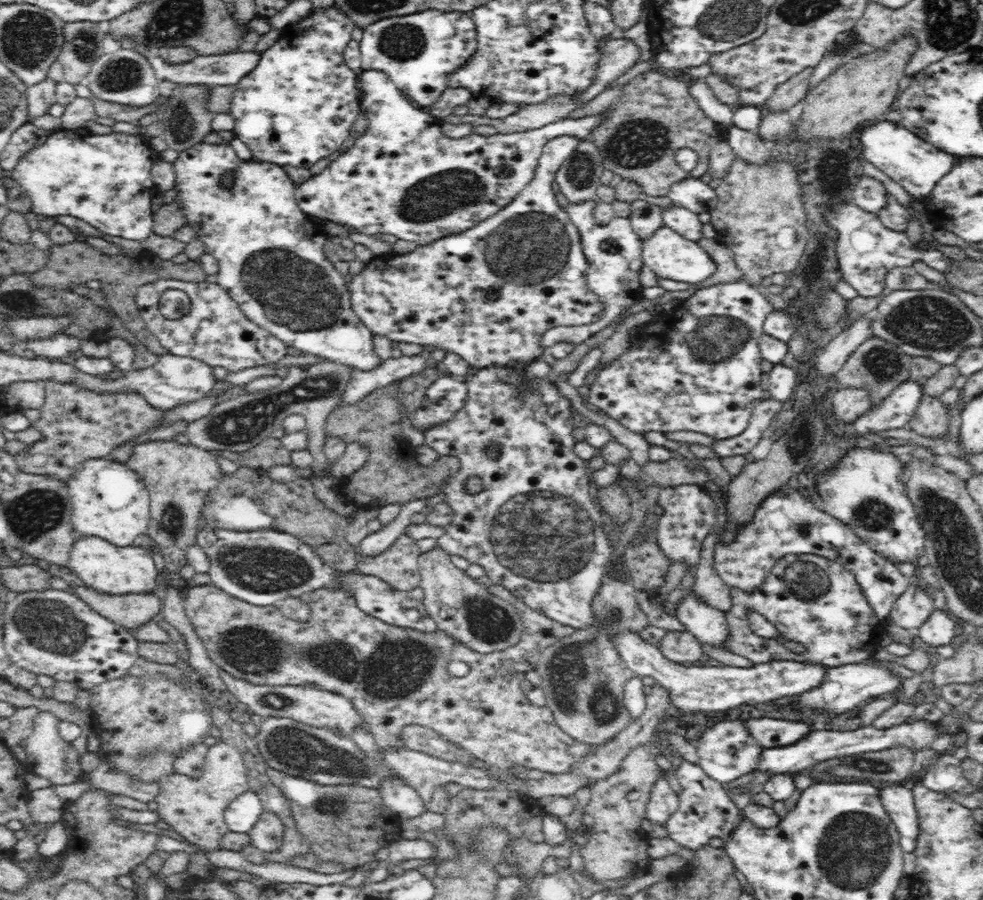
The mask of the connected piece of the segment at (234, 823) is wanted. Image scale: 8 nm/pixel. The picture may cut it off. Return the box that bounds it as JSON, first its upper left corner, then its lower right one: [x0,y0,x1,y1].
[224,790,263,833]

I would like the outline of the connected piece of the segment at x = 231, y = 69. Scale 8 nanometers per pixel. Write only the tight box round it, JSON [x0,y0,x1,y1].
[121,39,260,87]

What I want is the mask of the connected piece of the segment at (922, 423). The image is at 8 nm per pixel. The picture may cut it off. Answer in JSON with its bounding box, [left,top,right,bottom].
[908,394,949,437]

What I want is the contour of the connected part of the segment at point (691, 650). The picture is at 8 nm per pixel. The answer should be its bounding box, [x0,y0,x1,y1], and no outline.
[657,631,704,664]

